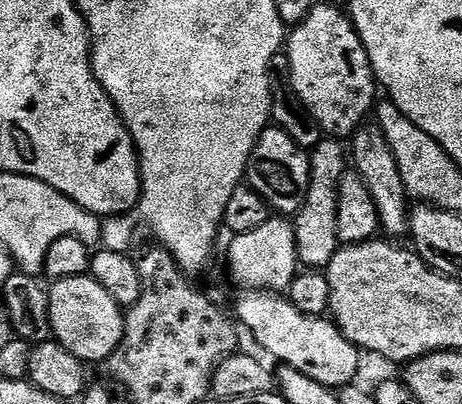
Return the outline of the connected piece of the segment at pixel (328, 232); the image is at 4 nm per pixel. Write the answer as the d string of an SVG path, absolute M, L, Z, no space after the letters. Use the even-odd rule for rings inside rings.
M324 138L316 148L310 149L309 155L309 190L305 202L293 216L297 254L300 265L311 270L325 270L341 247L337 234L337 202L341 178L349 171L349 152L342 139Z

